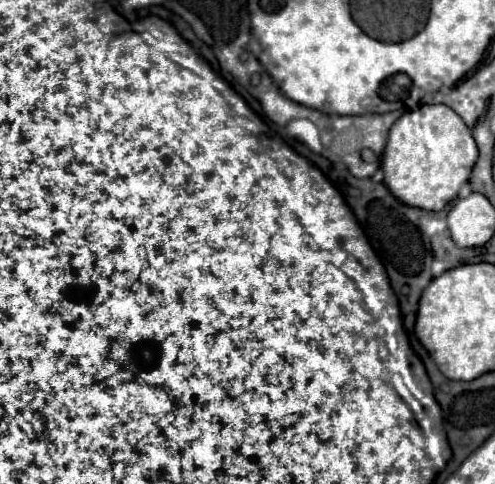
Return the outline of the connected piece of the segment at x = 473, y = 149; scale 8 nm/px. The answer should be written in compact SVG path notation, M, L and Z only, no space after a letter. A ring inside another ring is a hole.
M423 105L403 113L389 129L381 169L387 189L405 205L423 211L441 211L469 179L479 157L477 143L465 121L447 105Z

